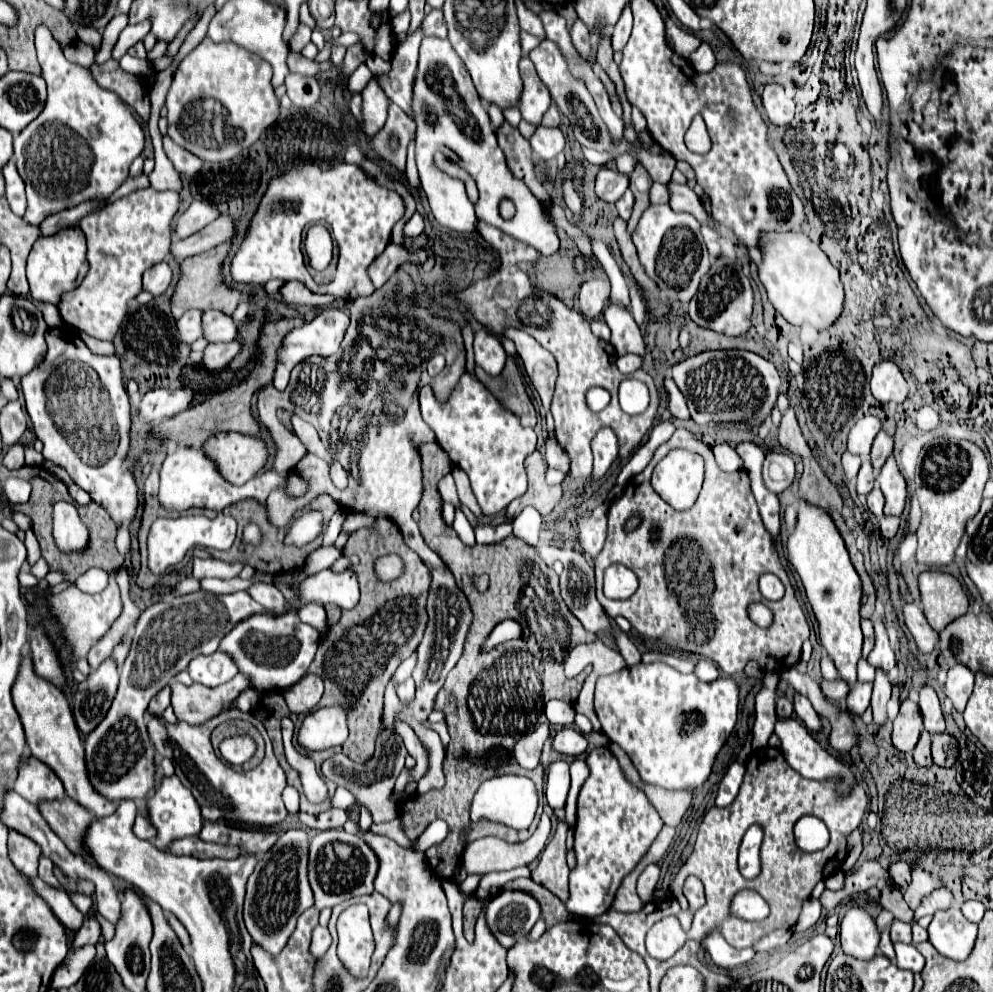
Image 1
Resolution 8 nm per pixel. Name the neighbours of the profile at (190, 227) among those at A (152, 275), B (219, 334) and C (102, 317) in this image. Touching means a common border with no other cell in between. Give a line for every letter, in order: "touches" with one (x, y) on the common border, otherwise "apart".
A: apart
B: apart
C: touches (174, 226)

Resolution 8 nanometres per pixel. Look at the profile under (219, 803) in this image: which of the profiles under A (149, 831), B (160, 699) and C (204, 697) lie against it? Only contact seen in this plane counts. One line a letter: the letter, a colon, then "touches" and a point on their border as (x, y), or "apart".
A: apart
B: touches (154, 715)
C: touches (203, 722)

